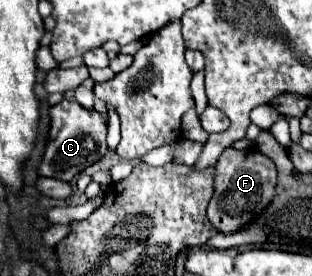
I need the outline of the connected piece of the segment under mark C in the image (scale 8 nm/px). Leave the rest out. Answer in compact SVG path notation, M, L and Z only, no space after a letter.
M60 101L58 105L50 107L50 131L48 143L44 147L42 161L38 165L40 177L54 177L60 181L72 181L82 173L86 167L96 163L106 155L106 123L100 113L88 111L78 103Z

